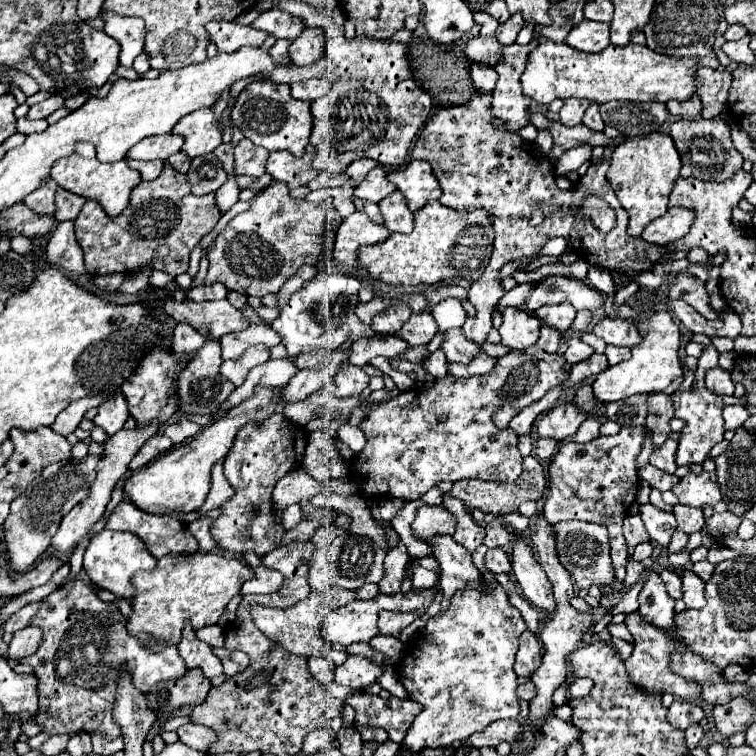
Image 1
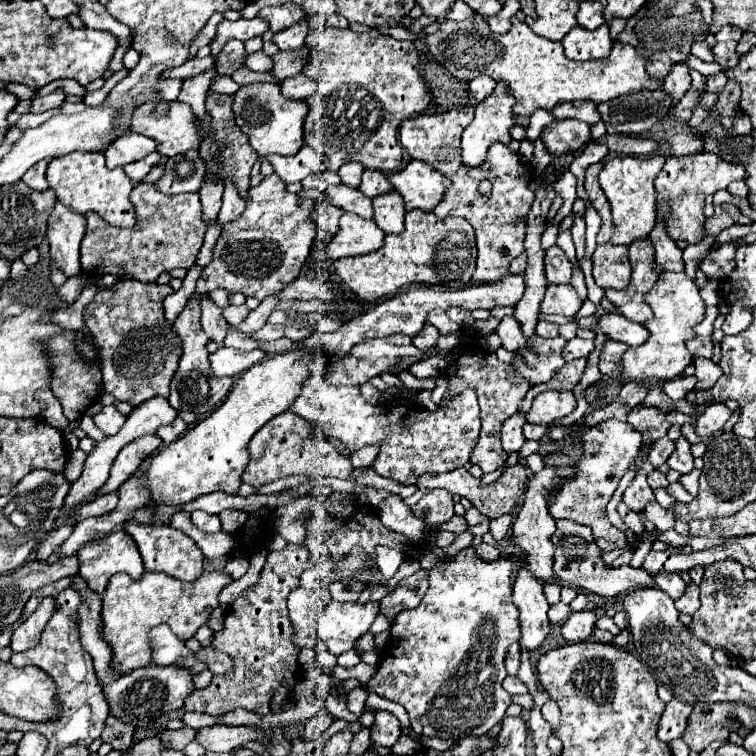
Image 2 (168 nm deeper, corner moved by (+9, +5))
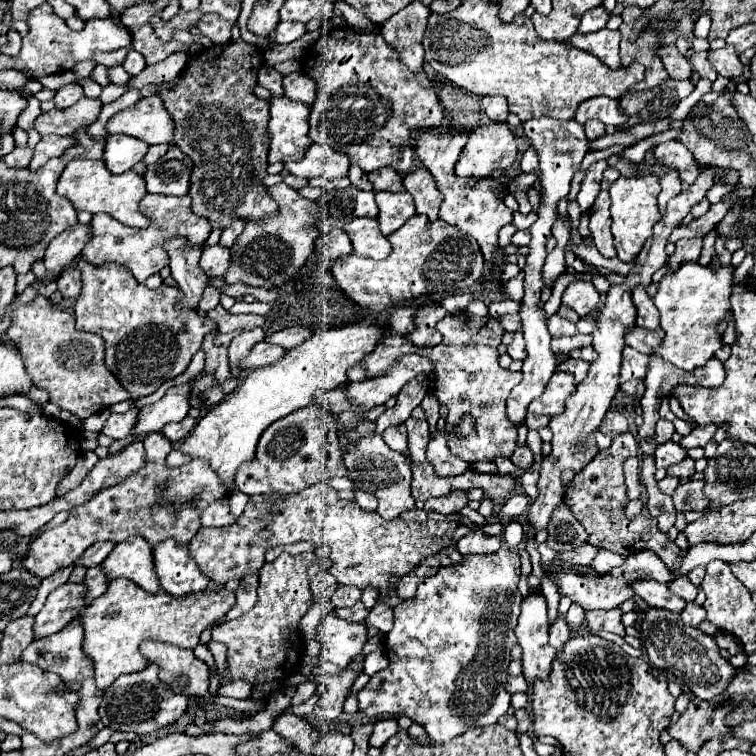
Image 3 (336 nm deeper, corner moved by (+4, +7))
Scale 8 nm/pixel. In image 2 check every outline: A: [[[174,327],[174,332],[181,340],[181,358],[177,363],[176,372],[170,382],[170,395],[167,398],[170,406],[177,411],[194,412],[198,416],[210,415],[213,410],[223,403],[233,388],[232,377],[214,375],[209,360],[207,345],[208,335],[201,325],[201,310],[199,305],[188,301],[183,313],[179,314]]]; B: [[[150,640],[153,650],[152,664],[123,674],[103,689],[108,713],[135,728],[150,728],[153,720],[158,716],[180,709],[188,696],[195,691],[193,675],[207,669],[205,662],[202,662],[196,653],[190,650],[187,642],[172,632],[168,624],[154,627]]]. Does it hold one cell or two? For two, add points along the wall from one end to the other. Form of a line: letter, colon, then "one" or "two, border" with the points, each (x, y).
A: one
B: two, border (152, 664), (182, 665), (193, 674)

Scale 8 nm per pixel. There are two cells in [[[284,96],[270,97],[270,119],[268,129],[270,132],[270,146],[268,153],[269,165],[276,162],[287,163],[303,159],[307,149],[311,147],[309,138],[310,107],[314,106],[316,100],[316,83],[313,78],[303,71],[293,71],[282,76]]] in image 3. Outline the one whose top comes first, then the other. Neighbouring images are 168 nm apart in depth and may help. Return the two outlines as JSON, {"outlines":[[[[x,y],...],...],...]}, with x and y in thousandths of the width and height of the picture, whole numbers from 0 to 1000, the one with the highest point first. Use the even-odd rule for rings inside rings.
{"outlines":[[[[388,94],[373,101],[376,127],[389,135],[399,135],[406,140],[415,140],[418,132],[418,110],[414,103],[401,94]]],[[[357,128],[356,218],[401,210],[411,194],[409,183],[410,140],[374,128]]]]}

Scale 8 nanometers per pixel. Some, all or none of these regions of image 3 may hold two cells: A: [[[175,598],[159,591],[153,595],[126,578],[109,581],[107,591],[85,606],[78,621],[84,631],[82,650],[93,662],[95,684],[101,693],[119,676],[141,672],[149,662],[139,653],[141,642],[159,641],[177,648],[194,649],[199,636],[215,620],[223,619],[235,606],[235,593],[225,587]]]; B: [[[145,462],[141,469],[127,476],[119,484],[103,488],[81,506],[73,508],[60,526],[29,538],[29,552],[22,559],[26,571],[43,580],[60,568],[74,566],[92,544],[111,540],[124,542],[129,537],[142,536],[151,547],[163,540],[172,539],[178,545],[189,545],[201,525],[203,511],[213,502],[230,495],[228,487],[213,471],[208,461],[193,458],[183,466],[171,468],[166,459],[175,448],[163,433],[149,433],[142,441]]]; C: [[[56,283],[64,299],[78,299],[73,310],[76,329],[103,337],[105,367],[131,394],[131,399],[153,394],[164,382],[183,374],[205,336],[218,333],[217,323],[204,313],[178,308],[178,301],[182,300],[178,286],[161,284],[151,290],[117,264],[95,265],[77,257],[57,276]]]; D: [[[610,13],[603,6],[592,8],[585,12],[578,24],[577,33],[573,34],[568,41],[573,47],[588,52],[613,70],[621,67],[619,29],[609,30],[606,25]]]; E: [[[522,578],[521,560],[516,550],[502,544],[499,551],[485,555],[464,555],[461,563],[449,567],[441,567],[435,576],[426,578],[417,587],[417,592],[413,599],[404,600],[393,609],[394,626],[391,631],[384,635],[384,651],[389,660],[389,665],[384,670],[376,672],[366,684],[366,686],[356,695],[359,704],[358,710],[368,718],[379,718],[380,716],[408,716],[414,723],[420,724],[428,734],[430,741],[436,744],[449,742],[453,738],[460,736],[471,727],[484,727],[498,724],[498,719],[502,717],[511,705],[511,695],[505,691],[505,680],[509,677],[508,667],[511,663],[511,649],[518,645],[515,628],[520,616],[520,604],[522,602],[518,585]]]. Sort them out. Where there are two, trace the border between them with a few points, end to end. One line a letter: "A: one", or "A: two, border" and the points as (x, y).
A: one
B: one
C: two, border (71, 264), (76, 268), (80, 277), (81, 286), (78, 298)
D: two, border (606, 27), (588, 33), (577, 33)
E: one

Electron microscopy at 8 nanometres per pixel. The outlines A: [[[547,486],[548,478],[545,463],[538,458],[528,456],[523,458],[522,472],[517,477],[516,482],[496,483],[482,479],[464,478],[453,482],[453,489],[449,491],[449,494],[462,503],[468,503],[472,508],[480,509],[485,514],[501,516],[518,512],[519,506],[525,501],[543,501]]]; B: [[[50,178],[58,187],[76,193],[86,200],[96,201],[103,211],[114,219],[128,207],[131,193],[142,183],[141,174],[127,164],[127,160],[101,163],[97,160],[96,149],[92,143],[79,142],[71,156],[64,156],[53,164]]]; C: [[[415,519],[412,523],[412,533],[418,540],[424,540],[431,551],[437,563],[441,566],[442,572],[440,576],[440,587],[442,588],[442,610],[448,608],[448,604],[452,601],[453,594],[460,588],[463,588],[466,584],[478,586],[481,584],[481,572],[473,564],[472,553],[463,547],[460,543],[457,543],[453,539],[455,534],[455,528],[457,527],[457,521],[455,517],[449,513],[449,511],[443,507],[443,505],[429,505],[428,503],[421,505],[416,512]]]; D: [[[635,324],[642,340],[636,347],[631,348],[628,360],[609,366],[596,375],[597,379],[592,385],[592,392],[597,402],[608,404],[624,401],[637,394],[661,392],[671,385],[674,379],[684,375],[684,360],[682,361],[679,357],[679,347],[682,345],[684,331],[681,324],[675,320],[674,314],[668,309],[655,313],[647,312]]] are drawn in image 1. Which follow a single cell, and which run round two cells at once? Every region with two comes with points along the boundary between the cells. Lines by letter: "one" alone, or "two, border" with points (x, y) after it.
A: one
B: one
C: two, border (451, 536), (438, 533), (423, 539)
D: one

